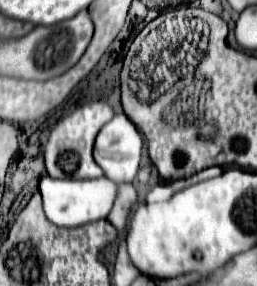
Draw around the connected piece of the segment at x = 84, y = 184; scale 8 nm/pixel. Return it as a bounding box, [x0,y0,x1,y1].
[40,175,116,227]

